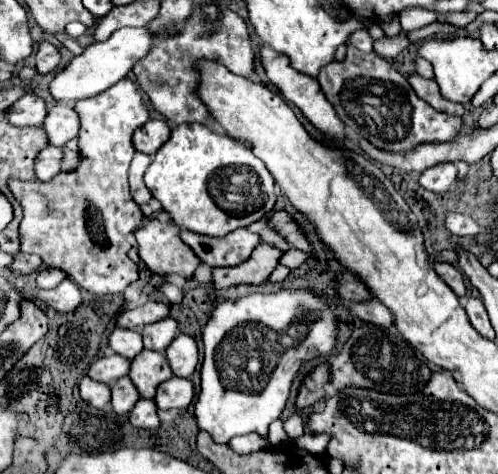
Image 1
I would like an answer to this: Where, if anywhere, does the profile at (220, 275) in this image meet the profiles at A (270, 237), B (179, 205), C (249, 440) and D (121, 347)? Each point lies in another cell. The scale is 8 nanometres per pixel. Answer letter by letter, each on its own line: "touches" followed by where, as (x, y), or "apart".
A: touches (272, 246)
B: apart
C: apart
D: apart

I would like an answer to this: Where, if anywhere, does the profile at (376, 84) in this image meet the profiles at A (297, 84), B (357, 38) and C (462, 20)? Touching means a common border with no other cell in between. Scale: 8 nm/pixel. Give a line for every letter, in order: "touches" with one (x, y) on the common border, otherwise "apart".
A: touches (332, 105)
B: touches (359, 48)
C: apart

